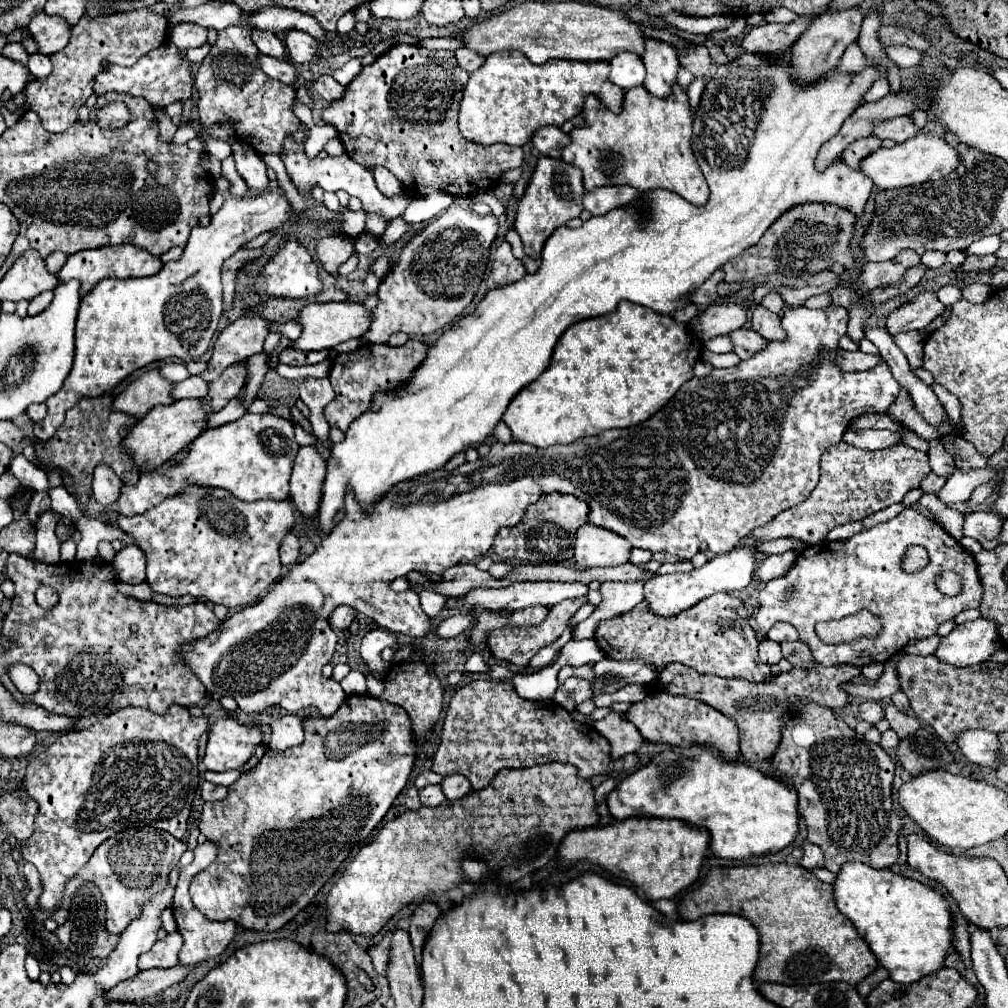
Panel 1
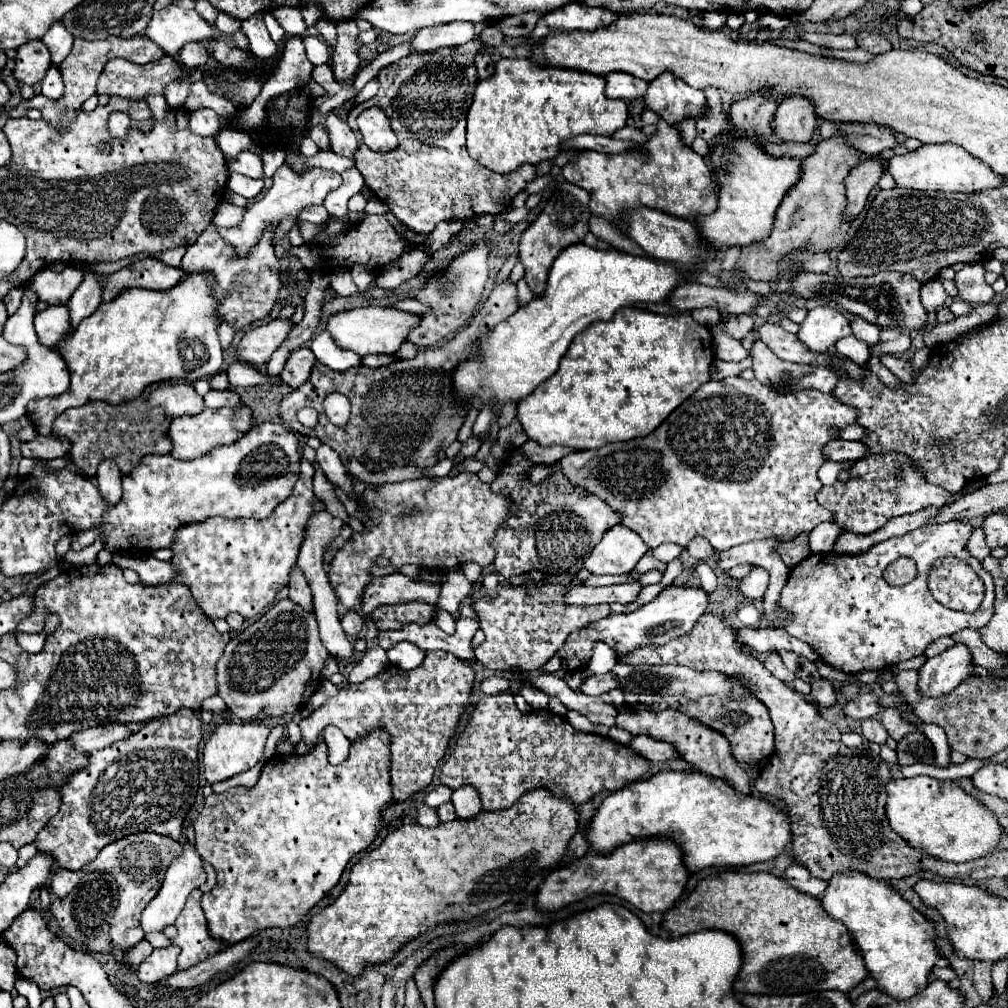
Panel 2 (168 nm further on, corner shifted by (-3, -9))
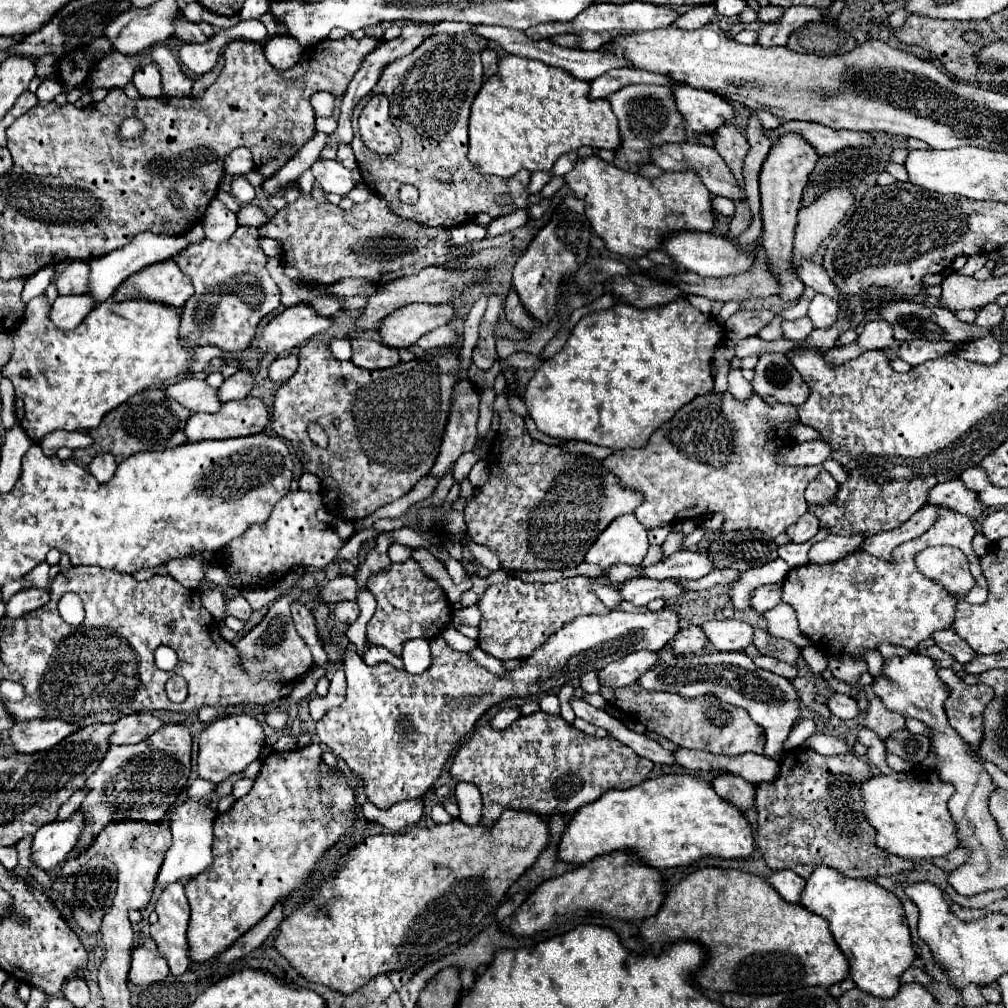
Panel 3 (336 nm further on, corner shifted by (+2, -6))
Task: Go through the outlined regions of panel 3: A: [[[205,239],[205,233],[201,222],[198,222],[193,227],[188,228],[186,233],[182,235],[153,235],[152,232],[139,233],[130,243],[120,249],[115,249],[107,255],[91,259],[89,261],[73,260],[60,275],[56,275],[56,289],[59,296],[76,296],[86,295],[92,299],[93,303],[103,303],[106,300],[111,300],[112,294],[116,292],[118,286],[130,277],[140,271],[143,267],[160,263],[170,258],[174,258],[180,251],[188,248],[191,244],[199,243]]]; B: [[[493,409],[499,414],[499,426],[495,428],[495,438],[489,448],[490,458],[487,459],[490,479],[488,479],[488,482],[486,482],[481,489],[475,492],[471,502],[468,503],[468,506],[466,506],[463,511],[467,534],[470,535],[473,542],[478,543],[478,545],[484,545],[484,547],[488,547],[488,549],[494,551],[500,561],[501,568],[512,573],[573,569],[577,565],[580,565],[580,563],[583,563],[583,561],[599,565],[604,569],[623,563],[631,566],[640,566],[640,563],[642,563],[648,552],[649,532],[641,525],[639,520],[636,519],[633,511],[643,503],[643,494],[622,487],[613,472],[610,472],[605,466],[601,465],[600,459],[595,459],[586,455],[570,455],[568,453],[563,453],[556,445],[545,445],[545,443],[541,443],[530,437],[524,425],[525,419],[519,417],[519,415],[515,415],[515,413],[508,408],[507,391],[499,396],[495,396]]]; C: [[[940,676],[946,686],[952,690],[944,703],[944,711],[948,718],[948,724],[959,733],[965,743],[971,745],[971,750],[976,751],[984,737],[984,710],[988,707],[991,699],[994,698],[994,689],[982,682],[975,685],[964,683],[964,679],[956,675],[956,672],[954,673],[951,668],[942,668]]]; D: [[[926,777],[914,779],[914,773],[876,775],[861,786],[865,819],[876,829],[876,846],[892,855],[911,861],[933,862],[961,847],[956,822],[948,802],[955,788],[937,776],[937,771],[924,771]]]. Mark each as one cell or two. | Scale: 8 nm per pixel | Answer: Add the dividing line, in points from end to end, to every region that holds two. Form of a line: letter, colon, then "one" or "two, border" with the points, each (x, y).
A: two, border (89, 262), (87, 278), (85, 293)
B: two, border (632, 514), (626, 513), (618, 516), (589, 547), (585, 553), (585, 560)
C: one
D: one

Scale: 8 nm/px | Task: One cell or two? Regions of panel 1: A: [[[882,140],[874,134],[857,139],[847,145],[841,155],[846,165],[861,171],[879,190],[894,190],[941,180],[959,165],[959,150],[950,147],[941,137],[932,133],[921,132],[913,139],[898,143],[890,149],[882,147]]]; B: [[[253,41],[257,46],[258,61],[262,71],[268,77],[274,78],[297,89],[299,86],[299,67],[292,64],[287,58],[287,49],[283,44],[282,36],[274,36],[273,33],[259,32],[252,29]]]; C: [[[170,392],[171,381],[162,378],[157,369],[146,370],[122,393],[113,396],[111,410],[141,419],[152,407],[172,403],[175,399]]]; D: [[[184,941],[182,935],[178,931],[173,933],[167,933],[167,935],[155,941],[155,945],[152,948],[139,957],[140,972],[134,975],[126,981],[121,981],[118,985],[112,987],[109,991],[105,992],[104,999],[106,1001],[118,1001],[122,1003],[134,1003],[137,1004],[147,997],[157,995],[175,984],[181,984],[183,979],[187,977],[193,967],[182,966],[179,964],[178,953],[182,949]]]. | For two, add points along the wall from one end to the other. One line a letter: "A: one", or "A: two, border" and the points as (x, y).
A: two, border (881, 148), (864, 156), (859, 161), (859, 169)
B: two, border (258, 53), (264, 53), (279, 60), (287, 59)
C: one
D: two, border (178, 964), (168, 968), (155, 967), (141, 970)

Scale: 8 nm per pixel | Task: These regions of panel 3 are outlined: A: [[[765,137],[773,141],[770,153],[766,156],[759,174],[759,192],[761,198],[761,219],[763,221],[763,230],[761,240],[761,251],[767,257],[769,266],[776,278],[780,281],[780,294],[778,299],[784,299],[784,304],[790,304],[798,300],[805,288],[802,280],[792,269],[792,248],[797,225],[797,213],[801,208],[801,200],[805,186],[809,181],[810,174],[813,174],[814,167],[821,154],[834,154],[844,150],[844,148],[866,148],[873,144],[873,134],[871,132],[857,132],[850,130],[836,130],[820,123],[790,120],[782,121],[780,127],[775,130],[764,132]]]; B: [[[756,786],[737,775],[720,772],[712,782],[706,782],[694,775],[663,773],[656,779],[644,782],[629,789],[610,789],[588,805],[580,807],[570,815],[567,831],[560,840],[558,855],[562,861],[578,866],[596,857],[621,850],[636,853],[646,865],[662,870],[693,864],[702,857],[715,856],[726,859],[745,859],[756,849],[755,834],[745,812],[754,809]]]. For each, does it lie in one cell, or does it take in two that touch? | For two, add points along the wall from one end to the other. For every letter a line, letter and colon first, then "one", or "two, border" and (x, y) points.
A: two, border (773, 141), (784, 132), (796, 132), (819, 155)
B: two, border (711, 782), (713, 789), (722, 798), (744, 812)

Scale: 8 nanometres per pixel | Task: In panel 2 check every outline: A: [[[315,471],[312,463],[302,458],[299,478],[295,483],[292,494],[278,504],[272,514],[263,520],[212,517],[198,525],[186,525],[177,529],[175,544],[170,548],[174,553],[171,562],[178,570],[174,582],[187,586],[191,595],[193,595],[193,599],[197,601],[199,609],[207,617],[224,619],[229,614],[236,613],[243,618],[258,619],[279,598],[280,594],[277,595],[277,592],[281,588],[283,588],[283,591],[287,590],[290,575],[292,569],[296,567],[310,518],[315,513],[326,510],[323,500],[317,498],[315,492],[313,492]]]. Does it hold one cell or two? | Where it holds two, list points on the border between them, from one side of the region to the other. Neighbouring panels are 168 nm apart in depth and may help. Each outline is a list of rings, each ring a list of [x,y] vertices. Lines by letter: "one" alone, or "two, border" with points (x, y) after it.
A: one

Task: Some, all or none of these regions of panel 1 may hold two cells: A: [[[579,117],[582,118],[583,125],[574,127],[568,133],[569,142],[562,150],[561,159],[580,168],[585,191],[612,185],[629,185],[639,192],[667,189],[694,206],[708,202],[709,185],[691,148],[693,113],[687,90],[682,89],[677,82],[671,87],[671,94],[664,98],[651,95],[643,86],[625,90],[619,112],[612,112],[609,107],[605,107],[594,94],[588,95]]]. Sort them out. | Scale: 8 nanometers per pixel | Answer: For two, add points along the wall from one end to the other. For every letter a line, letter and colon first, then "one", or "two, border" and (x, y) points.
A: one

